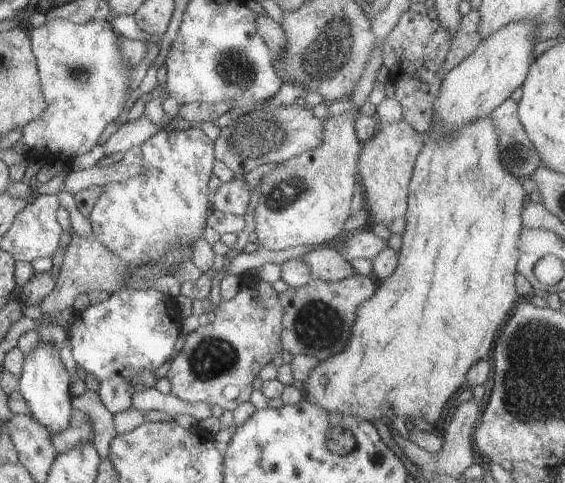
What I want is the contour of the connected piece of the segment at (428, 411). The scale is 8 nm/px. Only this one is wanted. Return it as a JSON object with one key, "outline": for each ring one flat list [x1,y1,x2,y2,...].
{"outline":[[524,19,515,23,507,24,500,30,493,32,487,39,482,40,473,51,458,66,455,66,441,82,441,87,433,104,433,115,431,116,431,126,424,134,424,144,415,162,412,178,409,182,409,197,407,200,406,228,403,230,402,245,399,248,399,263,396,270,388,275,384,280,378,282,375,293,364,302,361,302,356,309,355,319,351,328,350,340,345,346,344,352,340,351,333,357,320,362,304,382,303,398,309,403,321,407,328,413,353,416,376,422,381,420,387,426,393,423,394,418,404,418,404,420,416,420,416,418,426,420,435,426,436,422,442,418,444,406,454,398,454,394,460,388,466,388,467,372,478,361,489,360,494,346,494,338,498,334,498,328,506,320,508,312,512,306,521,298,515,289,517,264,519,262,519,236,523,229,521,214,525,203,526,191,522,187,522,182,518,180,510,171,504,168,499,157,499,138,495,131,495,124,489,114,500,106,507,98,511,97,513,90,522,86,527,77,530,65,537,56,532,56,532,49,535,42,535,32,537,31,537,21,535,19]]}

